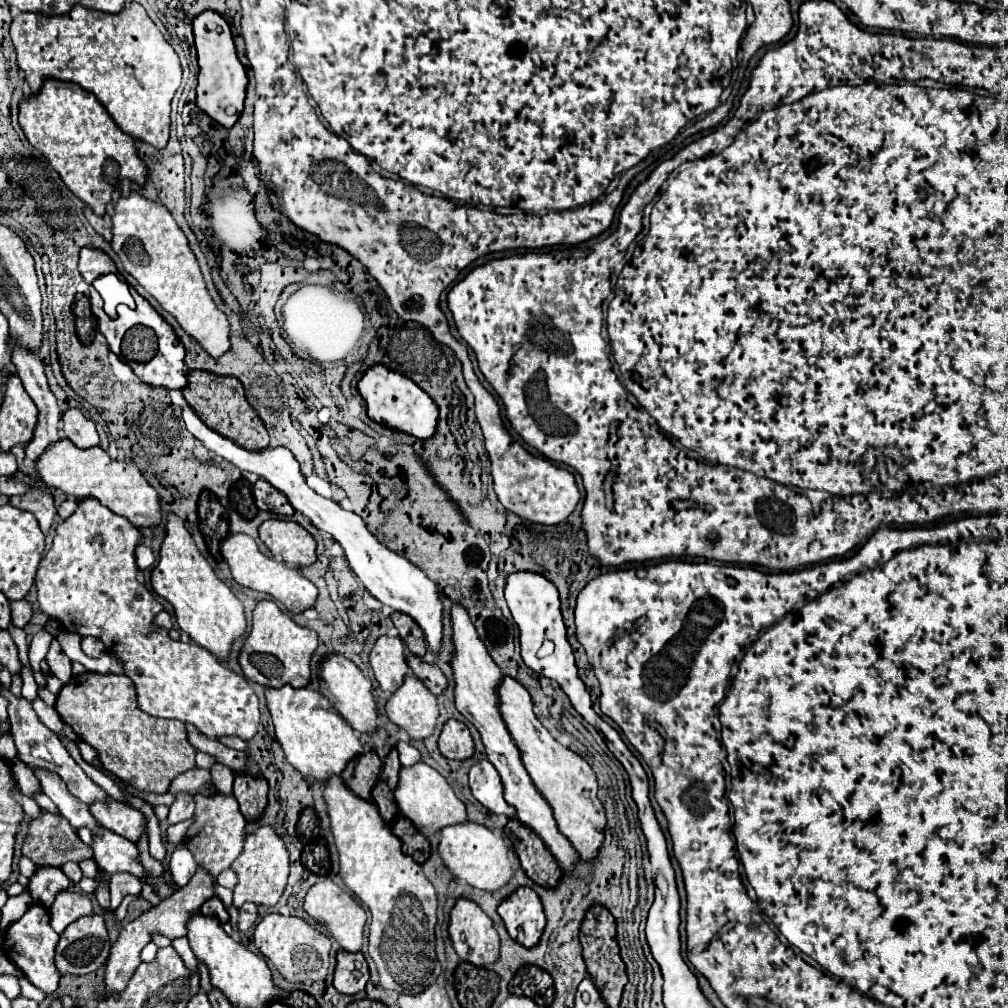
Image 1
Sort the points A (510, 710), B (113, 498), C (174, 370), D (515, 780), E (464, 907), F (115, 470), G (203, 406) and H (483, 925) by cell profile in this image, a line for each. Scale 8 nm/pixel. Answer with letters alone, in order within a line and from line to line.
A
B F
C
D
E H
G

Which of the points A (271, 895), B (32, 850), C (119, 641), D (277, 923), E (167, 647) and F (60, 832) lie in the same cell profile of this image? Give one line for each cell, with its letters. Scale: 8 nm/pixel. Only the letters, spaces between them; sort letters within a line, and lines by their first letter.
A
B F
C E
D

